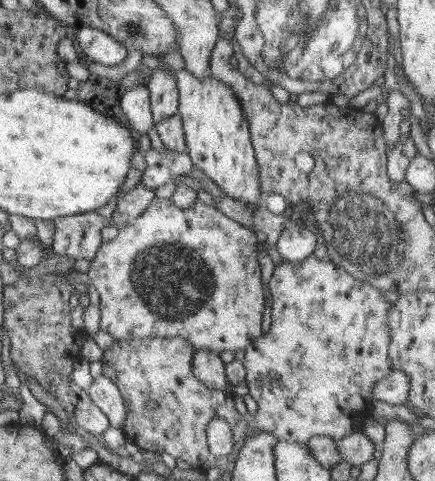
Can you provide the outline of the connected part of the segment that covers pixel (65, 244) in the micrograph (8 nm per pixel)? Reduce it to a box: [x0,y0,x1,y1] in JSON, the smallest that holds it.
[54,197,118,261]

